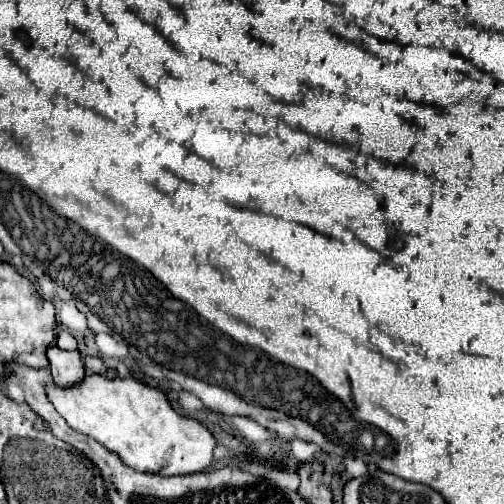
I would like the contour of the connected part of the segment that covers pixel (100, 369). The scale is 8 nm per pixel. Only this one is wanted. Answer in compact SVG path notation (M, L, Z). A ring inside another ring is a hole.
M85 357L85 369L89 373L99 373L99 375L107 375L107 367L99 357Z

